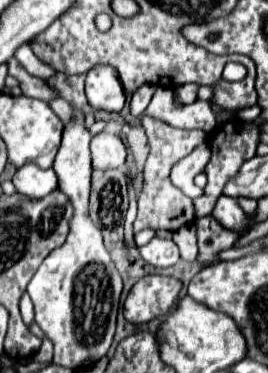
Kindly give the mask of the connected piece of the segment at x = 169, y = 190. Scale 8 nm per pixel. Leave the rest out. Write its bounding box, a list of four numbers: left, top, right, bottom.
[134,116,208,234]

